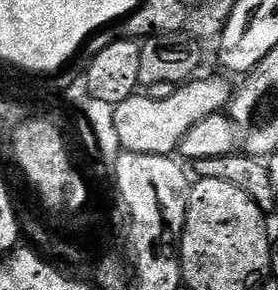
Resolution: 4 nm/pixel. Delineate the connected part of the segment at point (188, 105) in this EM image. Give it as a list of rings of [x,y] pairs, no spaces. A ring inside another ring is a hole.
[[[192,78],[186,85],[180,86],[173,97],[165,101],[153,101],[146,93],[136,93],[114,104],[113,122],[122,150],[174,156],[189,129],[205,117],[222,112],[231,102],[233,87],[223,79],[199,78]]]

